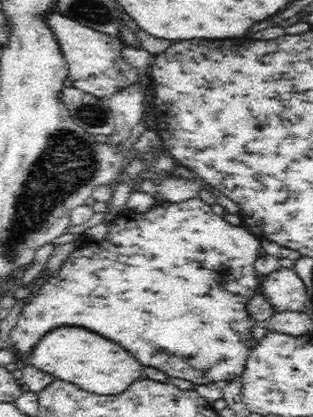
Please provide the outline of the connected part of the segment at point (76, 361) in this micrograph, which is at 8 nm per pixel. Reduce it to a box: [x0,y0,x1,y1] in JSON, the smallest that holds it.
[28,327,143,395]

